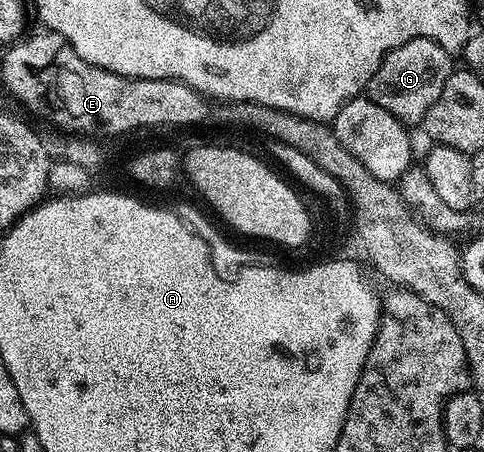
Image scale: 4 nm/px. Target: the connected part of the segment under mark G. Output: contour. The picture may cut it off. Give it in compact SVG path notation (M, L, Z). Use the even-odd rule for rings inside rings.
M431 38L408 40L408 44L400 44L400 48L384 56L370 81L368 97L380 104L384 112L390 112L406 123L407 127L417 127L428 108L436 104L440 92L444 92L444 84L448 84L448 76L452 73L450 62L452 55Z

